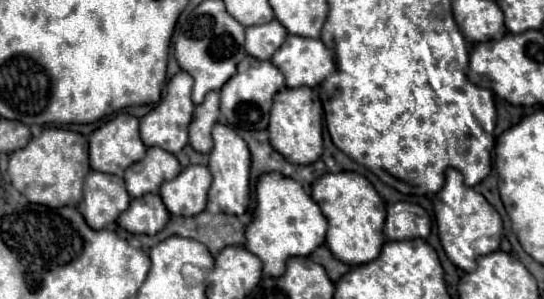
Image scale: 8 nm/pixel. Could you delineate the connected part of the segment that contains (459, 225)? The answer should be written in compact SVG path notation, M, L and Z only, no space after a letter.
M456 169L446 171L446 183L434 197L434 217L438 225L440 243L448 259L464 271L476 269L476 257L488 255L500 249L502 239L502 219L498 211L472 187L464 185L462 173Z

